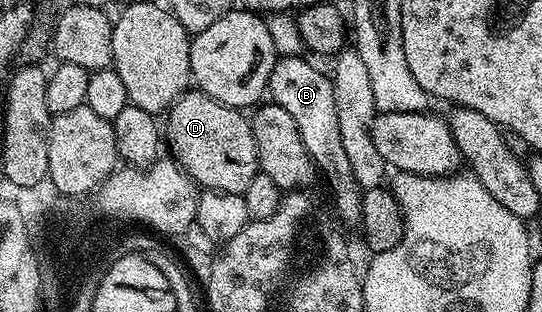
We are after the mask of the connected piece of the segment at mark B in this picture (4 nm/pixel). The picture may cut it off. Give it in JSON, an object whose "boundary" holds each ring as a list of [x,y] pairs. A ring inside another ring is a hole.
{"boundary":[[[280,57],[271,73],[269,98],[281,108],[285,108],[289,116],[293,116],[293,124],[297,124],[301,132],[301,144],[305,144],[305,152],[309,152],[321,178],[327,181],[327,186],[331,189],[331,202],[335,205],[334,217],[340,223],[343,221],[344,227],[362,227],[364,191],[353,177],[353,168],[345,157],[345,148],[341,148],[339,111],[335,108],[330,77],[326,73],[322,74],[313,63],[306,62],[303,58]]]}

